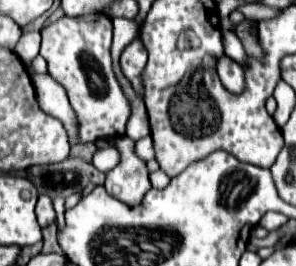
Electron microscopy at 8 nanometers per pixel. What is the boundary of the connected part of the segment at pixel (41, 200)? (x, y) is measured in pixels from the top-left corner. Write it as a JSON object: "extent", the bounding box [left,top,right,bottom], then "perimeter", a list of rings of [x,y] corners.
{"extent":[36,195,56,227],"perimeter":[[[40,195],[38,197],[36,216],[40,227],[46,227],[56,219],[56,213],[54,213],[54,207],[52,207],[52,199],[48,195]]]}

